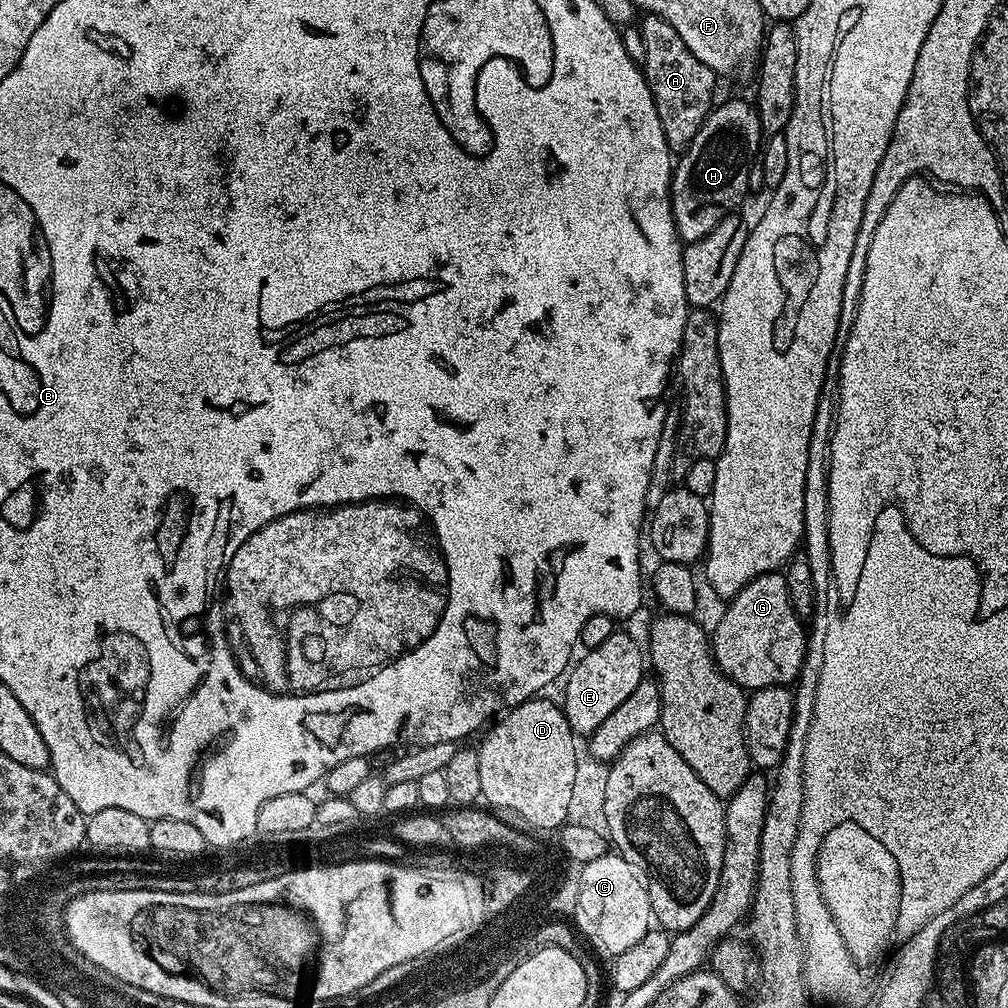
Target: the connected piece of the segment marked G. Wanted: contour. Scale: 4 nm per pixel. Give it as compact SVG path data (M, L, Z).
M783 571L767 572L758 578L754 578L746 586L742 586L742 590L738 590L738 594L727 601L724 613L720 616L720 621L716 624L716 629L711 629L710 639L712 641L712 657L716 659L716 664L725 676L731 678L732 681L745 690L755 690L757 688L775 688L777 686L792 686L800 678L800 672L804 668L804 655L808 653L808 633L806 631L805 621L794 610L794 606L790 602L790 594L786 590L786 578Z

